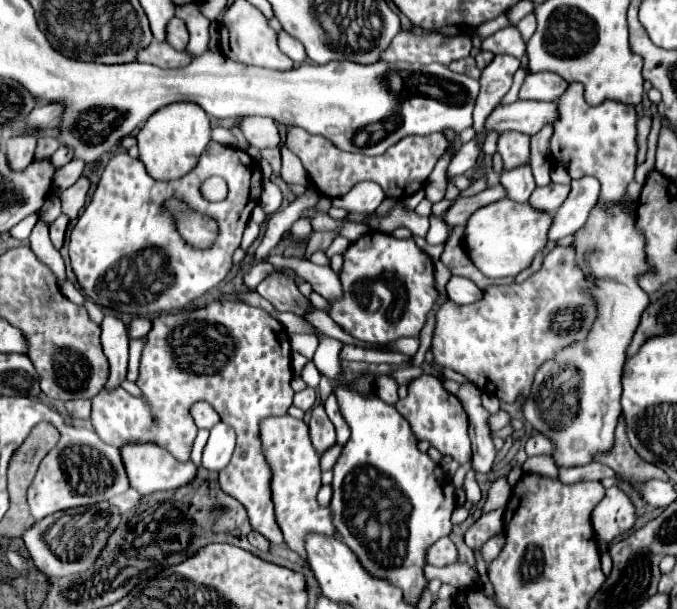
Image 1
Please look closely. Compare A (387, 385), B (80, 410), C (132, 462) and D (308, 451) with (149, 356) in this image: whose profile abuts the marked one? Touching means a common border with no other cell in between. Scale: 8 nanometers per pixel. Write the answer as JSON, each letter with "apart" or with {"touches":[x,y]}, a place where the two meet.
{"A":"apart","B":{"touches":[90,410]},"C":{"touches":[160,446]},"D":{"touches":[271,472]}}

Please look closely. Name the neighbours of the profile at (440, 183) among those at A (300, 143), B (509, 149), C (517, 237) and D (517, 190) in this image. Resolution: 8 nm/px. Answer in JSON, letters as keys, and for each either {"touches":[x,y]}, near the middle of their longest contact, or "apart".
{"A":{"touches":[433,167]},"B":"apart","C":"apart","D":"apart"}

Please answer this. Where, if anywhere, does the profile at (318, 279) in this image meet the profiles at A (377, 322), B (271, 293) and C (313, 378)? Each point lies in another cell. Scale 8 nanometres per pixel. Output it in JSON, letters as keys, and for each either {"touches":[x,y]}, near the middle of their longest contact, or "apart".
{"A":{"touches":[342,290]},"B":{"touches":[290,272]},"C":"apart"}

